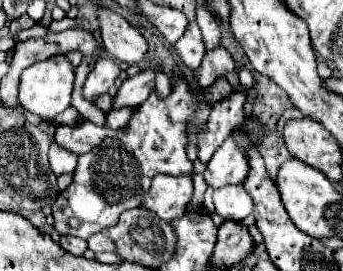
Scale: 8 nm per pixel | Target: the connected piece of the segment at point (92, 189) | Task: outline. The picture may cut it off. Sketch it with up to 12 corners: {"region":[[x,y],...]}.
{"region":[[199,89],[153,91],[119,139],[79,157],[53,203],[89,239],[143,203],[157,173],[191,173]]}

